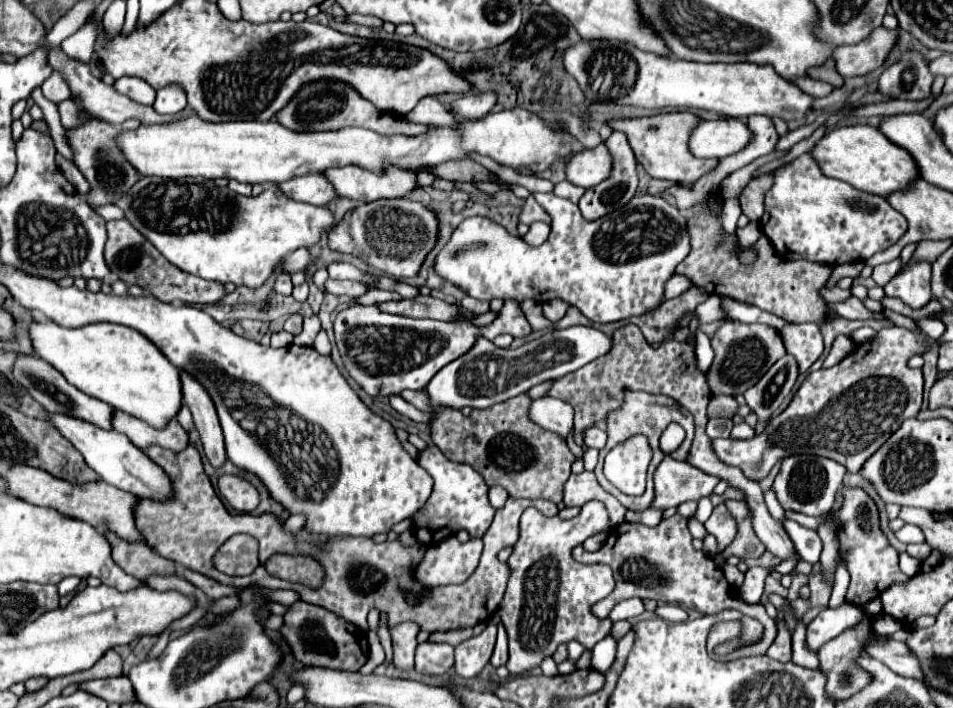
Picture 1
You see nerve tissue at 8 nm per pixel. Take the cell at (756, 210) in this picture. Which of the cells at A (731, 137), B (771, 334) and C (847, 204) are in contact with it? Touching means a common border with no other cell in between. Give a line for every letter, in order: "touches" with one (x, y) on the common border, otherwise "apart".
A: apart
B: apart
C: touches (763, 197)

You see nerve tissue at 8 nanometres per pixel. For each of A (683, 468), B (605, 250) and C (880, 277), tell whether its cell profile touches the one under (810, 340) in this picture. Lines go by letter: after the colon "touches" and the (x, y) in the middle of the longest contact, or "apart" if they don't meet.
A: apart
B: apart
C: apart

